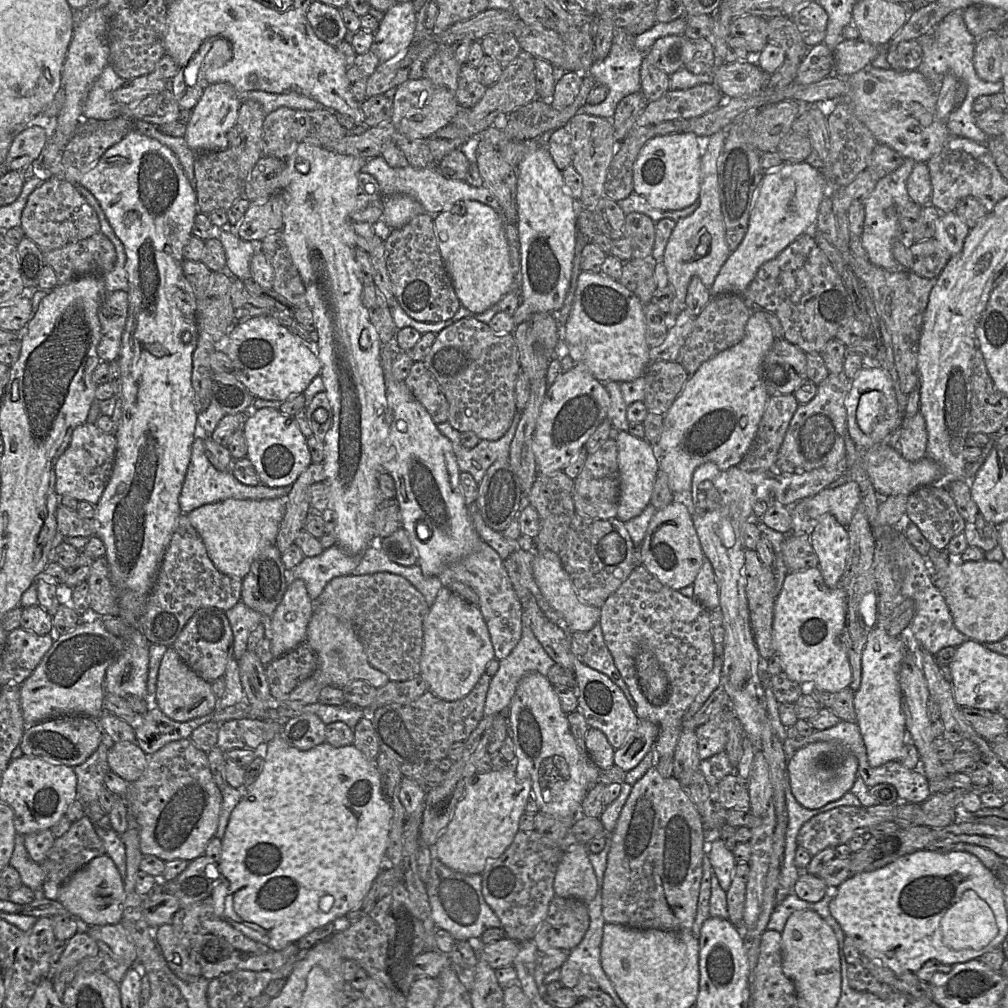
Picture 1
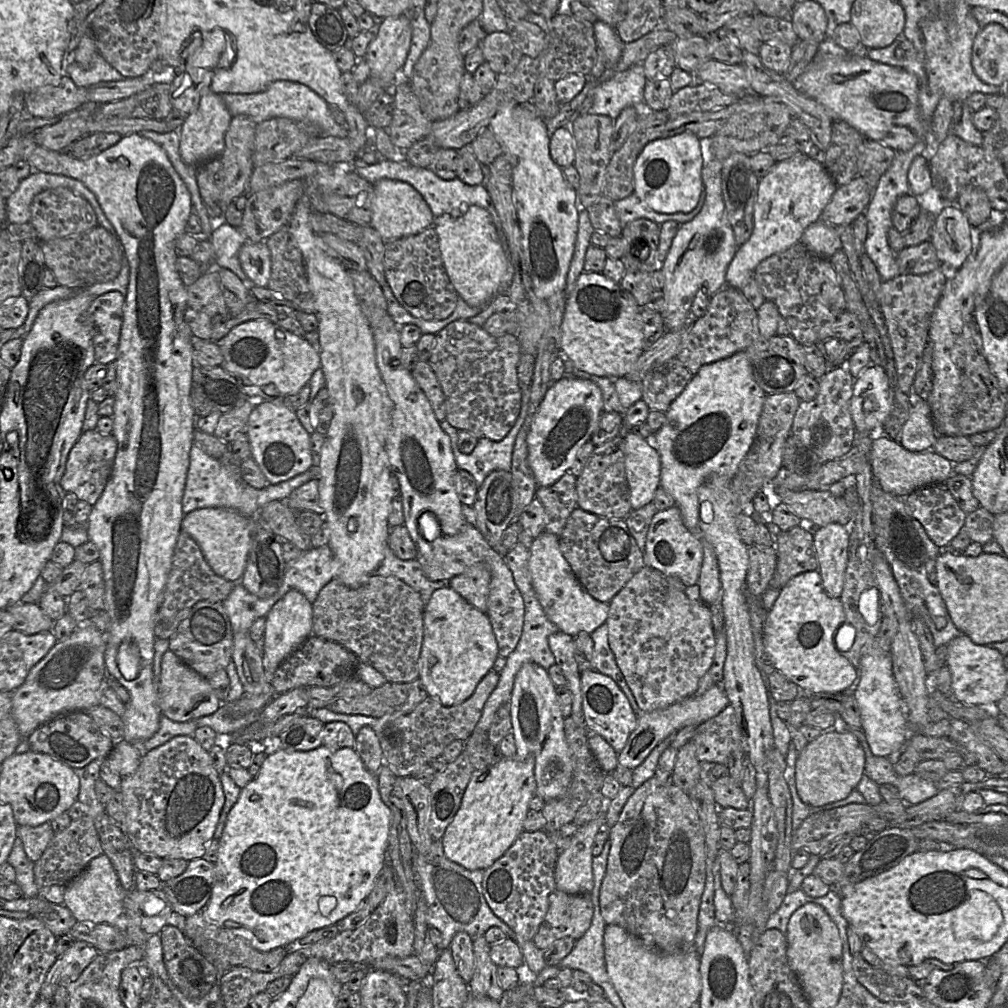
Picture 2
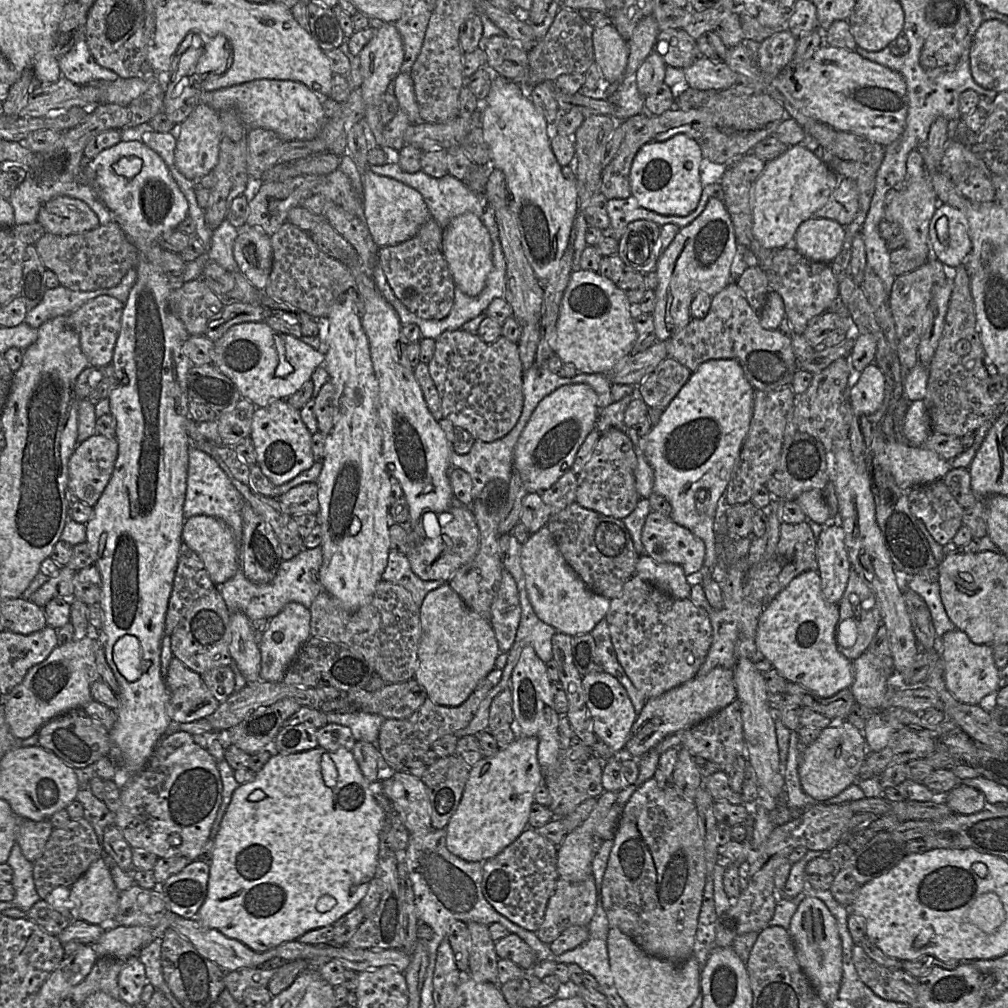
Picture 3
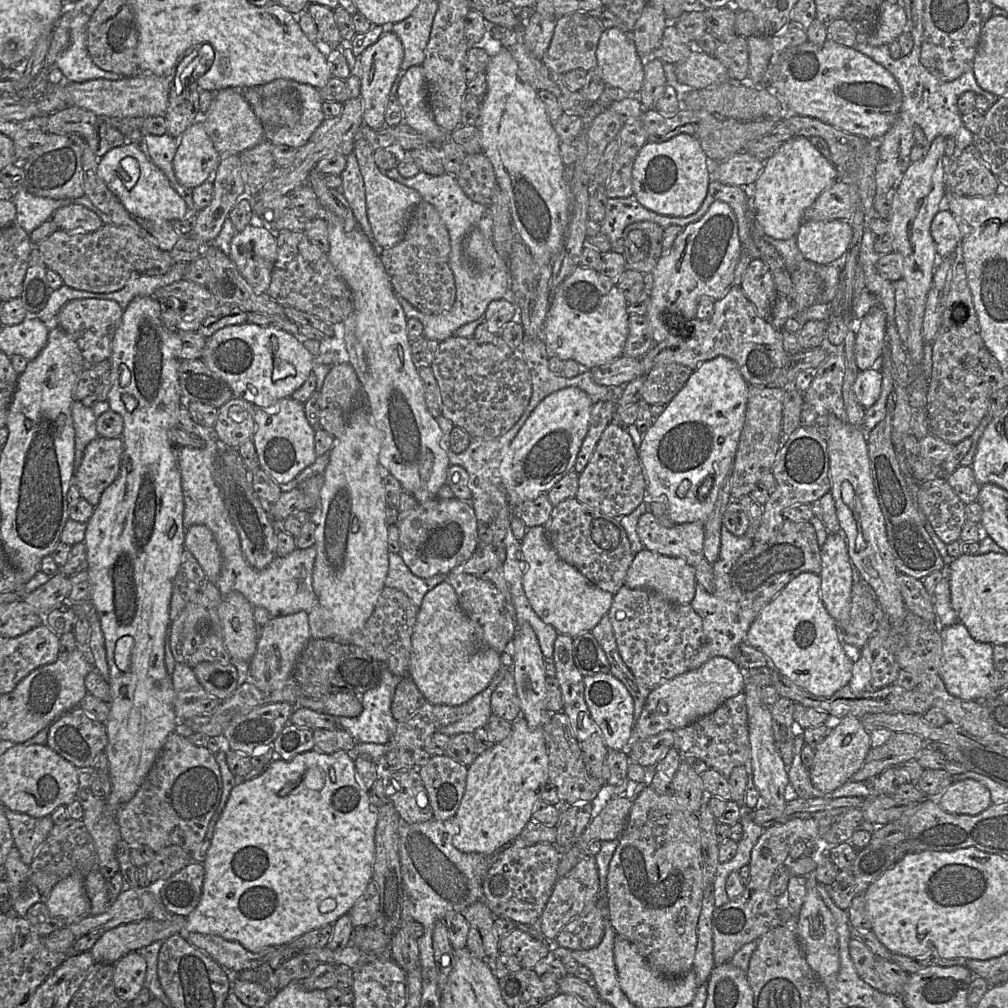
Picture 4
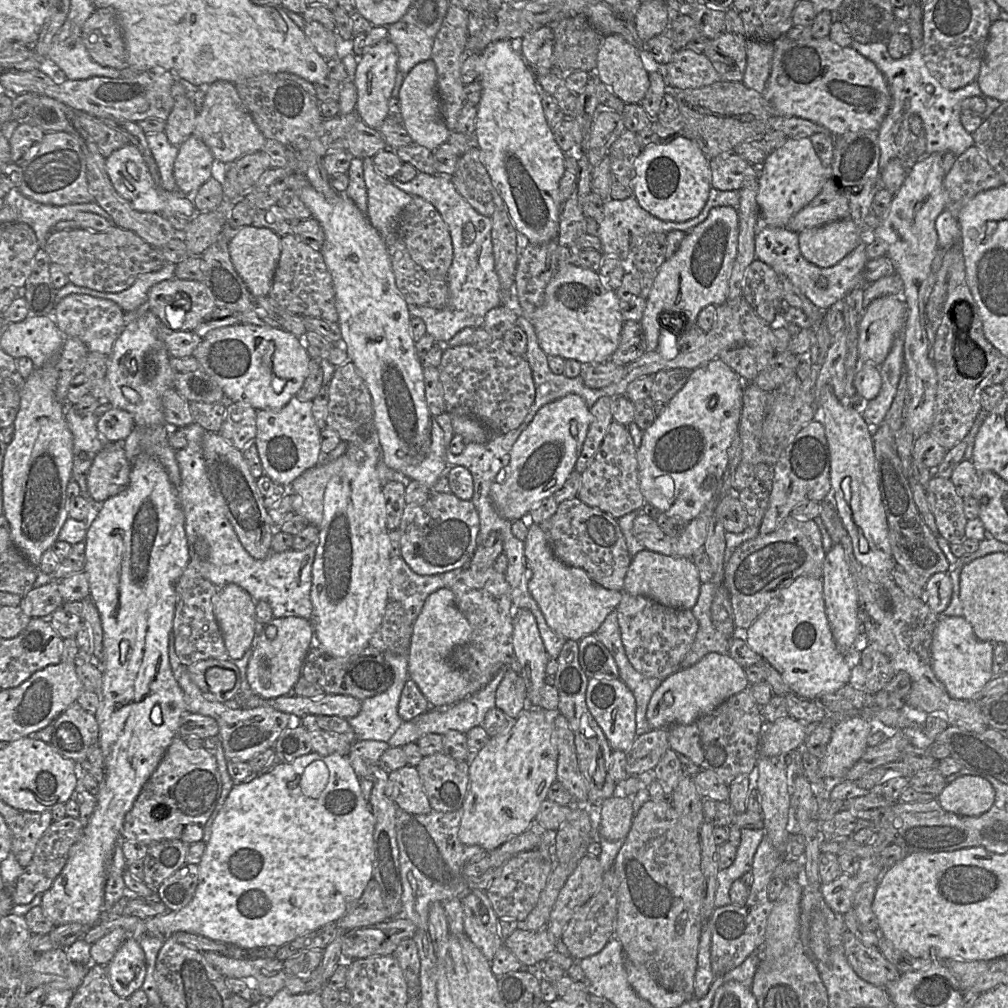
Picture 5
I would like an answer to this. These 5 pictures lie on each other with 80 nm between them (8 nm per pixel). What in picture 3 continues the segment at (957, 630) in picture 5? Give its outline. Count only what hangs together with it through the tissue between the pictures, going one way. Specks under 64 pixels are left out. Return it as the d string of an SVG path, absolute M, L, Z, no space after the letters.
M954 629L942 636L945 681L952 695L965 704L979 705L981 700L1000 689L999 669L993 655L993 647L987 644L975 644L968 635Z

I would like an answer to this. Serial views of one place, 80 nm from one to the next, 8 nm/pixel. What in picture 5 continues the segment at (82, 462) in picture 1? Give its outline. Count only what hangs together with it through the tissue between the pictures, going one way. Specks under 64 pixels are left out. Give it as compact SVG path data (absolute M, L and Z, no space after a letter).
M107 443L99 451L87 474L87 490L96 504L102 504L106 499L125 490L129 484L131 462L127 459L123 443Z

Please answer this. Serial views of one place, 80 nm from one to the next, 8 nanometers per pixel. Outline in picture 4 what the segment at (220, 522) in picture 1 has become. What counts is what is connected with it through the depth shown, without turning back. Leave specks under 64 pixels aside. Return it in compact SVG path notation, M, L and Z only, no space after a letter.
M192 525L185 532L184 547L194 556L208 580L214 583L220 575L222 555L218 544L204 525Z

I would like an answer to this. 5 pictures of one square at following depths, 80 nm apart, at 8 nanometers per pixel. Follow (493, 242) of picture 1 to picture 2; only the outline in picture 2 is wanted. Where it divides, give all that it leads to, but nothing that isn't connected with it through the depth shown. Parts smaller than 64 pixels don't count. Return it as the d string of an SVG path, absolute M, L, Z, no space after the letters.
M471 205L467 212L459 217L448 213L434 217L433 224L439 239L439 248L446 273L460 296L469 306L477 307L492 302L499 294L502 278L507 270L507 258L492 218L484 208Z

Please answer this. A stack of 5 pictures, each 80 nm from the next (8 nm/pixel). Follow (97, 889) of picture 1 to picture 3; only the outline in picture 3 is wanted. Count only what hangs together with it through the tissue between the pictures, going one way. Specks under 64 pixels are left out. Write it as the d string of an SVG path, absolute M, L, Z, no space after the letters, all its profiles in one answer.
M101 857L70 886L73 911L77 918L92 924L114 920L120 892L113 881L110 868Z

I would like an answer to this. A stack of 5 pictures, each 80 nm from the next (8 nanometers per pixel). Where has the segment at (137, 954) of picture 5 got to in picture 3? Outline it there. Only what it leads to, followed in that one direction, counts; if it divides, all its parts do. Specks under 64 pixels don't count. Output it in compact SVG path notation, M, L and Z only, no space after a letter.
M138 955L128 958L118 976L120 999L129 1007L137 1006L147 982L145 966Z

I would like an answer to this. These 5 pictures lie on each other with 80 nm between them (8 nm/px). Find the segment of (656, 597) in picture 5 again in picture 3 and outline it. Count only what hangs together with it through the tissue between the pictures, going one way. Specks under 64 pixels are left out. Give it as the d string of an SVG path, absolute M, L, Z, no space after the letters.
M647 554L639 556L636 575L673 598L689 599L691 584L678 564L659 563Z

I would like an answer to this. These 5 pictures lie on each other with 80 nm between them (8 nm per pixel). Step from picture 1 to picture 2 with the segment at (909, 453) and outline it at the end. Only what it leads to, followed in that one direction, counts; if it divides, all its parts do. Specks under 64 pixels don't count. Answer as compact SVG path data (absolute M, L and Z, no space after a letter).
M913 388L909 396L911 410L902 428L900 444L911 452L932 450L938 435L934 428L931 408L926 399L914 395Z

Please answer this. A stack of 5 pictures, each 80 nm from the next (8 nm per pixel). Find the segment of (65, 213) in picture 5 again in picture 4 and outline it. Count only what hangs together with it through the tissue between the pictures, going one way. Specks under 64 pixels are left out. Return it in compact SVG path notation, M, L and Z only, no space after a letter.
M18 187L16 194L12 198L12 202L16 207L15 224L29 234L46 221L51 220L53 213L57 209L70 204L83 205L97 214L104 224L111 223L110 217L99 210L86 195L79 198L55 200L35 196L23 187Z

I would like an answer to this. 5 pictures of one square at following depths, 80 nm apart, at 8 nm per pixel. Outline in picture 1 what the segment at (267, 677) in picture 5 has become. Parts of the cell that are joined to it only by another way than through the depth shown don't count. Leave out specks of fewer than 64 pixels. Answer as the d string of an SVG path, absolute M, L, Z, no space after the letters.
M295 579L287 586L273 614L265 621L265 636L270 639L274 659L306 642L313 610L314 603L307 593L304 581Z

